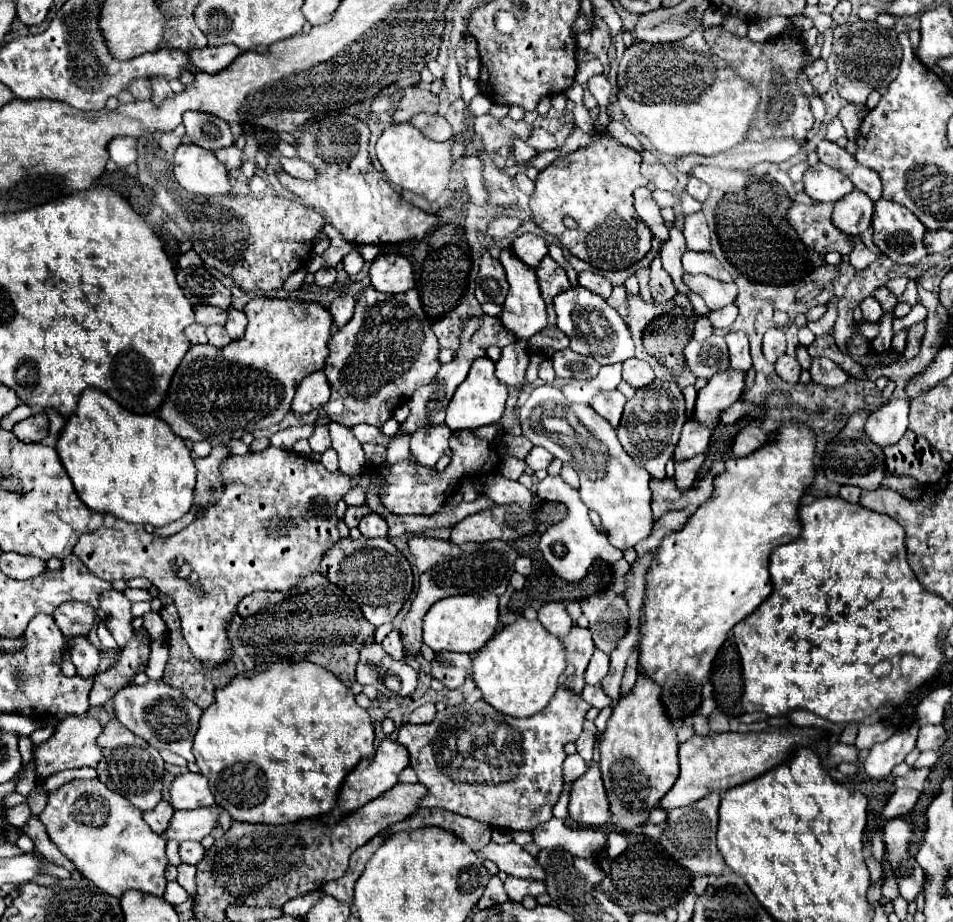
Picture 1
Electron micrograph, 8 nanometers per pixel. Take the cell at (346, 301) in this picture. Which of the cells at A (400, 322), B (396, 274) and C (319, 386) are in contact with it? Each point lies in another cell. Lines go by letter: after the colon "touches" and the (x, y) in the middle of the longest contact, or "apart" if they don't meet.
A: touches (350, 317)
B: apart
C: apart

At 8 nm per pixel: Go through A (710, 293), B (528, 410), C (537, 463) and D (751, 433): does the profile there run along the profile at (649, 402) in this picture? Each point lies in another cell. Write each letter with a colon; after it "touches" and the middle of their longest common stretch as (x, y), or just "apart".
A: apart
B: touches (631, 456)
C: apart
D: apart

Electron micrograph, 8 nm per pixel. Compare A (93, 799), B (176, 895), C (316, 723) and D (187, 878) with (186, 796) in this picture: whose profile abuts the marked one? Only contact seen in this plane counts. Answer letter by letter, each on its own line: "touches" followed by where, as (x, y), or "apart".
A: apart
B: apart
C: touches (208, 786)
D: apart

